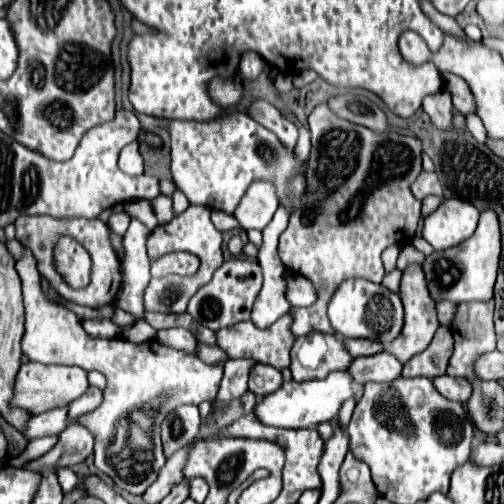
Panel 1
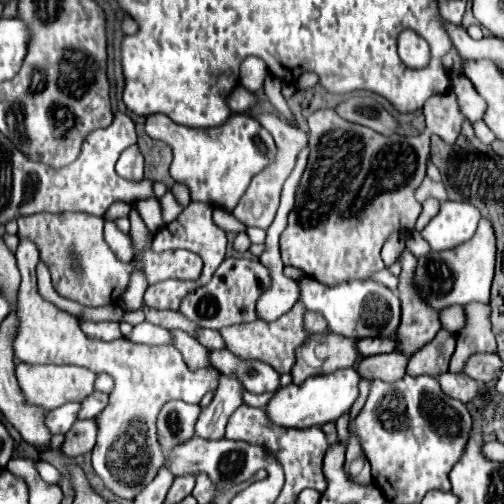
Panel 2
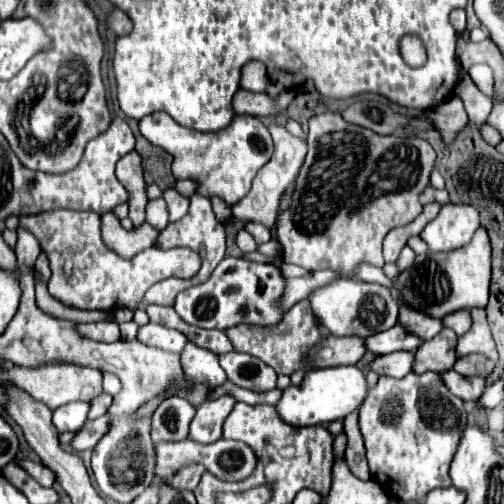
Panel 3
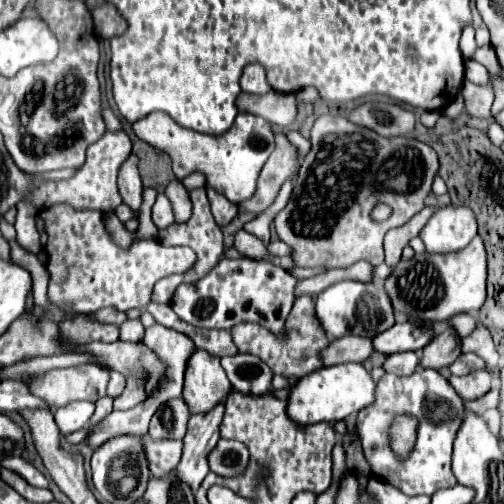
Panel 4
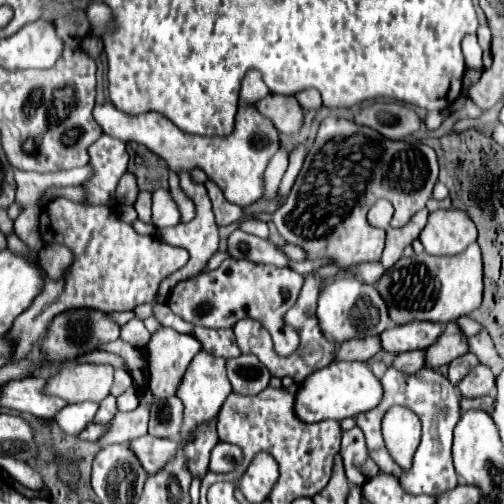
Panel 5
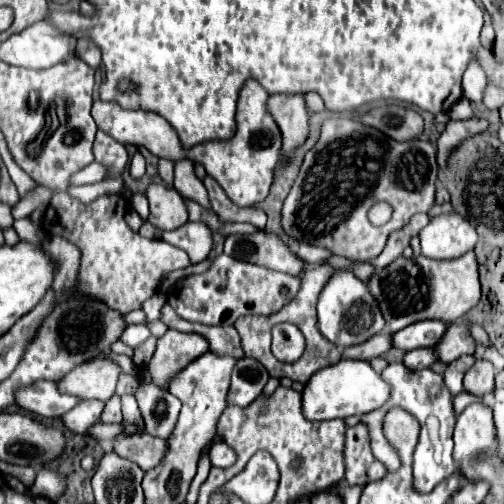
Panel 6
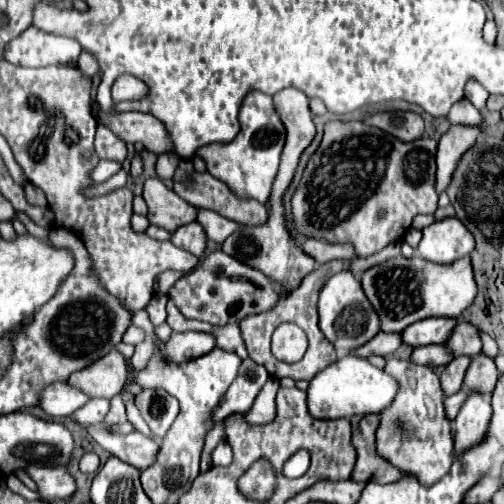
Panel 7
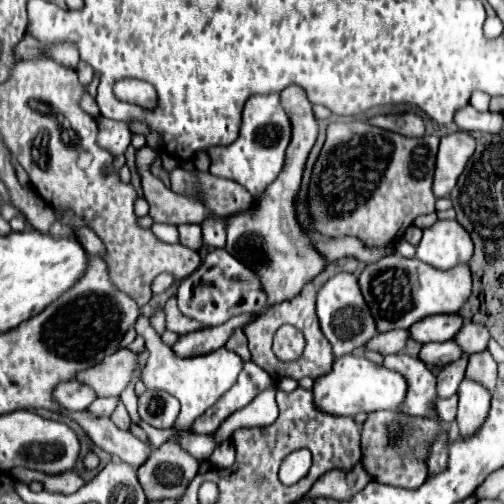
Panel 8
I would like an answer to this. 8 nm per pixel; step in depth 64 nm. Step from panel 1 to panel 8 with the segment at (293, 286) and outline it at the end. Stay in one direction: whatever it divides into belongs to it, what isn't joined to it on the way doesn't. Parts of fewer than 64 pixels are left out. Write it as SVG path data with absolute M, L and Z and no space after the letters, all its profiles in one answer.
M340 272L340 274L332 276L318 290L316 314L318 314L318 320L320 320L320 328L322 328L324 336L328 338L328 342L332 344L332 350L334 350L336 358L362 348L376 334L374 320L372 320L372 316L368 312L368 306L364 304L364 298L360 296L356 274Z

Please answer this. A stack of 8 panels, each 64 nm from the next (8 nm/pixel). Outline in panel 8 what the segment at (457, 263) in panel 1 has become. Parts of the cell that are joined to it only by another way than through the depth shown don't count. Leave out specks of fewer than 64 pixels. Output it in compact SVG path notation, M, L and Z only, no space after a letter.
M390 254L374 264L368 264L360 272L358 284L378 332L410 328L432 314L456 314L472 292L468 264L458 264L448 272L440 272L416 258L404 258L400 254Z

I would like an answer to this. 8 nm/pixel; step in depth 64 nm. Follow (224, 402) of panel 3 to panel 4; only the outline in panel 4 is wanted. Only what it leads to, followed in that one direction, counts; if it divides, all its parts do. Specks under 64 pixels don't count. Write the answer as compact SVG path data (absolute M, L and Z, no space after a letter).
M224 402L216 406L208 416L194 416L188 422L188 432L184 436L184 450L182 450L182 460L176 468L176 474L180 480L192 486L196 490L200 482L206 478L210 472L208 468L208 454L220 440L220 420L224 414Z

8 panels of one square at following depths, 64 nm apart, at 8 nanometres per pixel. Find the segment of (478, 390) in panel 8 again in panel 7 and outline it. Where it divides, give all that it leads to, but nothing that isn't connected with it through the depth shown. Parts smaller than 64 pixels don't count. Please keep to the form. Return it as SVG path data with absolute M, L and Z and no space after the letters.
M468 390L468 398L464 400L458 416L456 416L456 442L454 450L464 452L480 440L480 436L488 430L488 420L492 416L490 402L478 390Z

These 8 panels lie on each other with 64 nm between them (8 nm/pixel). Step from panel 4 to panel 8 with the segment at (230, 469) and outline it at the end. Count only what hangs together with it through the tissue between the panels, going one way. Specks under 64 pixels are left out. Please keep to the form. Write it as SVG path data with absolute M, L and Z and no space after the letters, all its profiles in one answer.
M226 440L226 442L218 444L218 448L214 450L214 454L210 458L210 464L214 468L230 468L234 460L236 460L236 448L230 440Z

